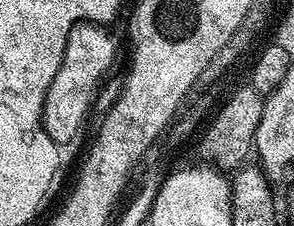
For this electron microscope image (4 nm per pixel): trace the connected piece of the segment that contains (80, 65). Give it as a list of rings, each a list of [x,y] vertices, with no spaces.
[[[83,20],[75,23],[66,38],[65,53],[56,77],[49,85],[43,106],[43,128],[50,139],[60,147],[66,147],[79,133],[81,125],[93,101],[99,79],[113,63],[115,41],[102,24]]]

